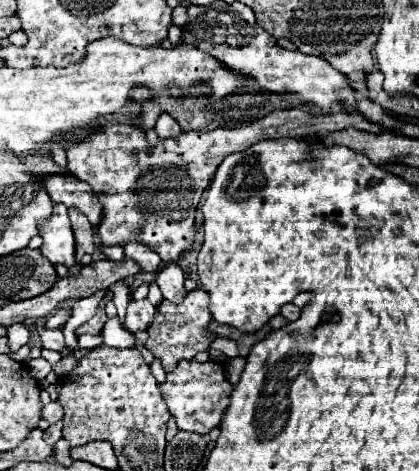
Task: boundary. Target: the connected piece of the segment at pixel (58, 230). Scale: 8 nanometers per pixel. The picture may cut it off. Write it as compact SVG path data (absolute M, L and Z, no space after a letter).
M64 203L54 205L50 219L40 227L40 235L44 239L40 251L50 263L54 265L62 263L66 267L72 267L78 263L74 235L72 235L72 227L70 227L70 219Z

